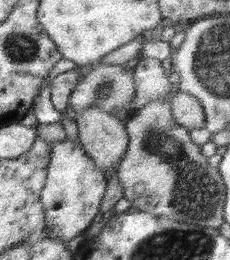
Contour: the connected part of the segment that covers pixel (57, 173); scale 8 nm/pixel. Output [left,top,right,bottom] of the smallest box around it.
[41,139,107,242]

